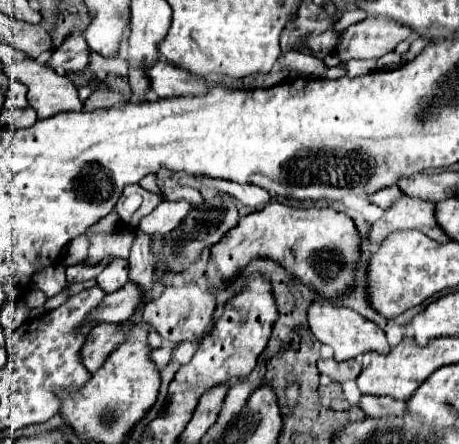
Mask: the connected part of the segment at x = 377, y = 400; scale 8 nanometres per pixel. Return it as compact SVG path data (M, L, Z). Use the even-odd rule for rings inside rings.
M363 396L359 406L369 416L401 416L401 412L405 412L405 402L389 396Z

